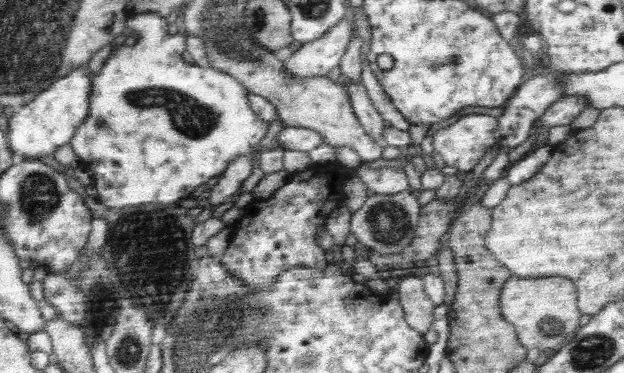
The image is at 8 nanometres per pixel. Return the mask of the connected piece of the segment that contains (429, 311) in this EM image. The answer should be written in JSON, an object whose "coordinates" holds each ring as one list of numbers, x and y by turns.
{"coordinates":[[409,276,398,285,395,296,406,312,406,321,415,330,426,333,433,326,435,304,426,294,422,278]]}

